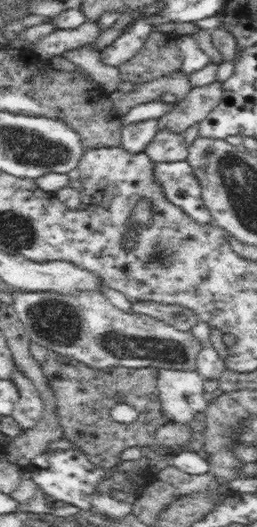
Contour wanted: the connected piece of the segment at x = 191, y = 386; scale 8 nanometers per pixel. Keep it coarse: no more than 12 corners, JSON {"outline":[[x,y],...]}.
{"outline":[[160,368],[156,389],[169,422],[189,424],[185,393],[203,391],[199,370]]}

